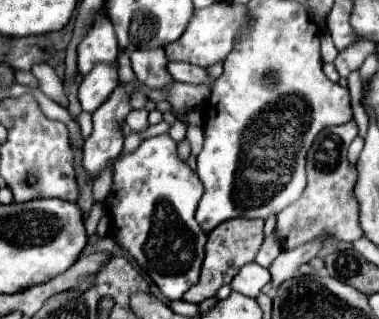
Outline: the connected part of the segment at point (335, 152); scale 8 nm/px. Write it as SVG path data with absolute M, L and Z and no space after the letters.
M351 120L341 126L325 128L307 154L307 188L303 194L287 208L277 214L275 236L283 248L295 248L299 244L315 240L319 234L327 232L343 242L355 242L363 236L361 224L357 220L359 204L349 192L353 190L357 172L349 168L347 148L357 136L357 124Z

